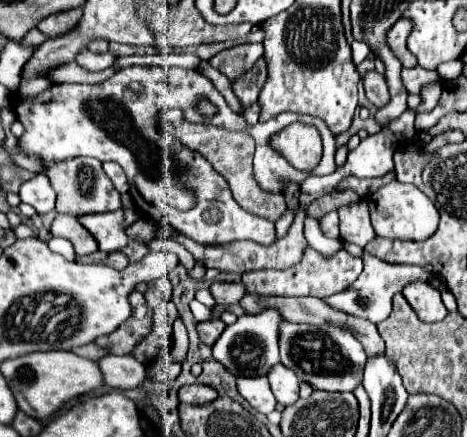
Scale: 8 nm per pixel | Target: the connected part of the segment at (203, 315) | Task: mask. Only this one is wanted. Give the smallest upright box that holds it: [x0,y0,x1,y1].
[190,299,212,321]

